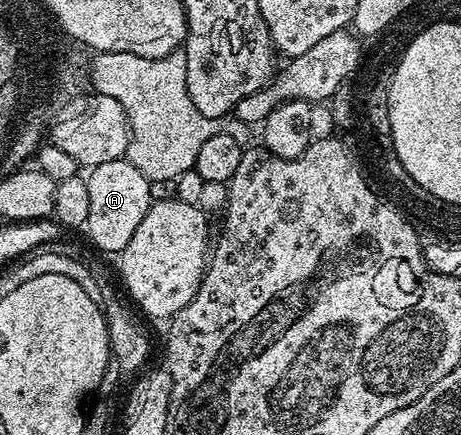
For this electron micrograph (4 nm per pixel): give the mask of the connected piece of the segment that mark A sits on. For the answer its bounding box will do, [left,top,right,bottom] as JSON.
[83,157,151,256]

